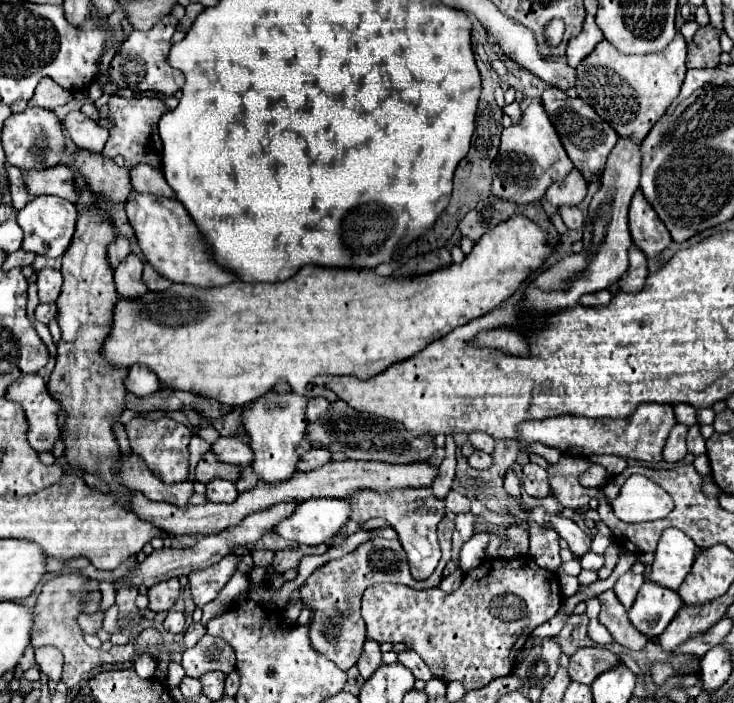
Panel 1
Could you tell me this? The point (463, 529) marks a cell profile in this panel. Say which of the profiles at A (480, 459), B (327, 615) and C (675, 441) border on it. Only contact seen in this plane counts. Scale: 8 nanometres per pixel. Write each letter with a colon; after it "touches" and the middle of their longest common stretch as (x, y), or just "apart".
A: apart
B: touches (451, 539)
C: apart

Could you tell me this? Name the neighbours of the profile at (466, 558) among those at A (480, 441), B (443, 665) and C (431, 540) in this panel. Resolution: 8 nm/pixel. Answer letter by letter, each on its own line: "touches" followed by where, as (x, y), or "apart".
A: apart
B: touches (476, 566)
C: apart

